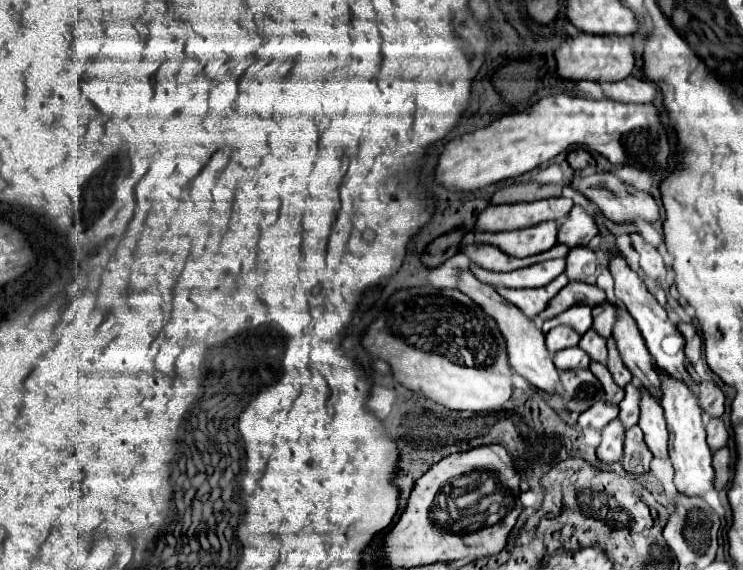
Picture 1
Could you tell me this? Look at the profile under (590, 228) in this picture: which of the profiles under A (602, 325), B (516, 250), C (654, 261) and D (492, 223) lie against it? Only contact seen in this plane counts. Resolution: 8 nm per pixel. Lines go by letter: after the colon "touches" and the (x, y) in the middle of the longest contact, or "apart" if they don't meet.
A: apart
B: touches (556, 232)
C: apart
D: touches (568, 213)

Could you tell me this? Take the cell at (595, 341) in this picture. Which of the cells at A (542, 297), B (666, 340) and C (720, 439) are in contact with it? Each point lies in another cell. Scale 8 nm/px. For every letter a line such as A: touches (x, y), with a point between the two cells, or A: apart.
A: apart
B: apart
C: apart

